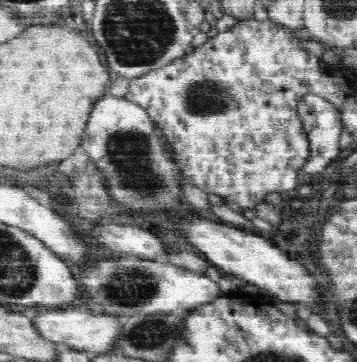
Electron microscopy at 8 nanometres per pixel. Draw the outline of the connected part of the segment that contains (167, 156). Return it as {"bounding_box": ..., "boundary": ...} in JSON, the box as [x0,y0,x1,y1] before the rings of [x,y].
{"bounding_box":[81,95,182,214],"boundary":[[[103,95],[91,109],[81,146],[107,178],[109,188],[119,206],[133,210],[133,214],[166,214],[181,206],[182,171],[168,150],[165,137],[156,128],[147,111],[139,104]]]}

